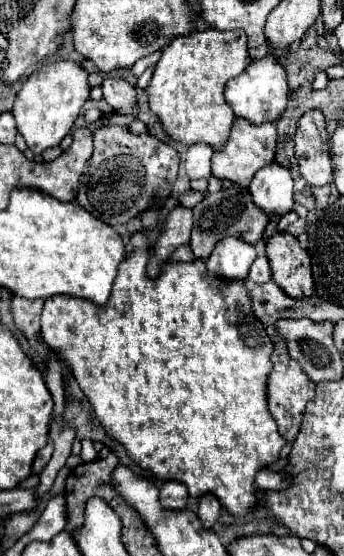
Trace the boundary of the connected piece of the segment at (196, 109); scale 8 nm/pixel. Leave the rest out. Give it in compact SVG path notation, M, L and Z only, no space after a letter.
M203 30L175 38L165 46L159 62L155 64L153 78L147 86L149 108L163 122L173 140L179 140L185 146L207 142L219 150L235 120L229 102L225 102L225 84L229 78L241 74L247 62L247 38L241 30Z

